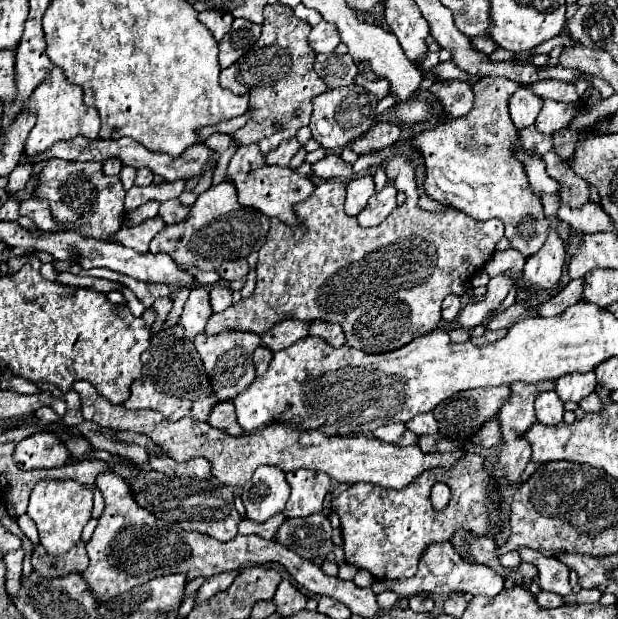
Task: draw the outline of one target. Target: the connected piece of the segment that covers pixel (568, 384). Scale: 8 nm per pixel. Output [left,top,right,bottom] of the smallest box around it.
[555,373,595,403]

